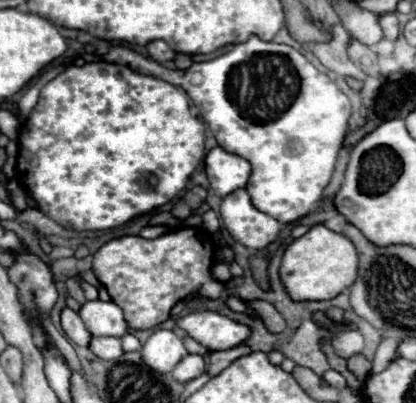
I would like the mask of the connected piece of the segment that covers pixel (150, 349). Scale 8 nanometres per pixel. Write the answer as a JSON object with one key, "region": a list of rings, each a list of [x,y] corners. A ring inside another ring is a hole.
{"region":[[[156,329],[142,347],[142,361],[158,373],[170,373],[186,355],[182,339],[168,329]]]}

